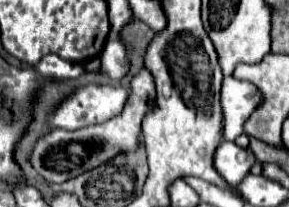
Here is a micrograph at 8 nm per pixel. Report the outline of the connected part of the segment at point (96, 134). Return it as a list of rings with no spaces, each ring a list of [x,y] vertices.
[[[141,70],[137,76],[133,76],[131,80],[131,92],[125,104],[125,110],[121,114],[117,114],[117,118],[111,118],[103,124],[95,124],[95,126],[85,126],[79,130],[49,130],[45,136],[41,136],[31,154],[29,154],[29,162],[31,166],[51,184],[61,184],[69,178],[75,178],[79,174],[83,174],[85,170],[91,170],[99,164],[105,164],[107,160],[111,160],[115,154],[119,152],[131,152],[137,148],[139,142],[139,132],[141,132],[141,120],[147,114],[147,110],[153,106],[153,96],[155,96],[155,82],[149,70]]]

